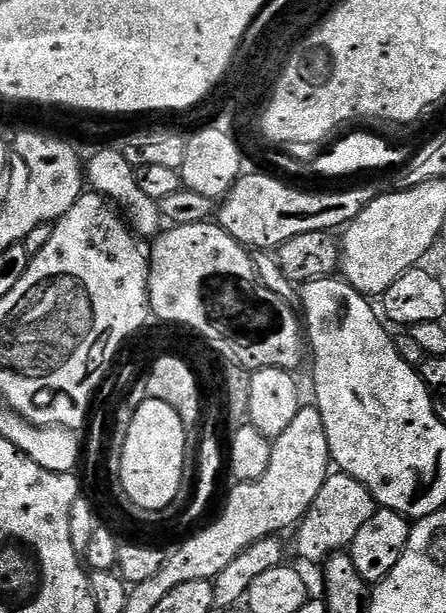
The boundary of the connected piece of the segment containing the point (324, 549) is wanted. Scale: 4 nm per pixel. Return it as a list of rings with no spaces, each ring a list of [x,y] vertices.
[[[331,473],[324,488],[320,488],[320,496],[316,496],[306,517],[297,527],[299,556],[322,564],[330,555],[353,547],[356,534],[360,528],[364,528],[364,524],[368,524],[368,520],[372,520],[375,509],[374,493],[365,483],[353,478],[351,474]]]

